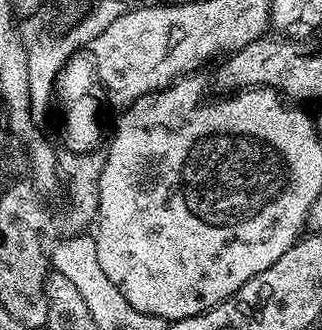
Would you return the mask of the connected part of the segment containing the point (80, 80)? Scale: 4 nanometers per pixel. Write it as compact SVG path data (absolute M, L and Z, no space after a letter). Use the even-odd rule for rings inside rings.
M88 46L74 51L57 72L54 84L53 99L62 114L63 147L74 153L93 152L99 149L102 138L100 126L100 102L105 99L105 88L99 82L99 71L96 67L96 56Z

